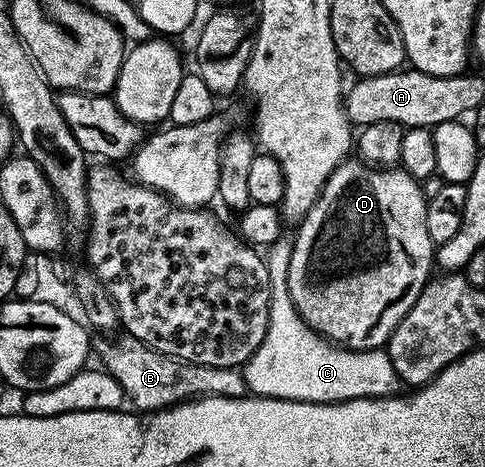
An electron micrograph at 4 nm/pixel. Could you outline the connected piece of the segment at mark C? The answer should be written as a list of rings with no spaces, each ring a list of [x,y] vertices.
[[[282,237],[264,256],[269,274],[269,320],[263,345],[243,364],[246,388],[263,399],[290,399],[304,403],[343,403],[356,399],[387,399],[399,387],[388,350],[351,351],[338,347],[313,331],[299,317],[287,289],[293,240]]]

